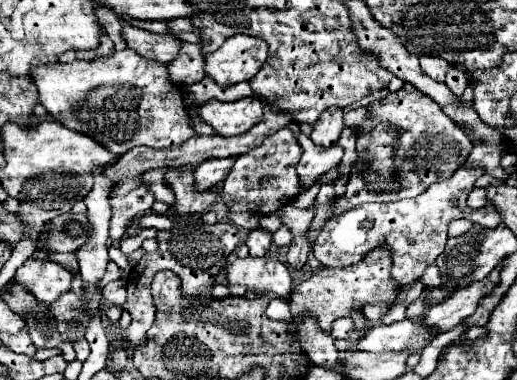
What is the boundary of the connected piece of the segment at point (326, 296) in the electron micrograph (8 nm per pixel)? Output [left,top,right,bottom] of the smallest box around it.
[291,247,399,349]

